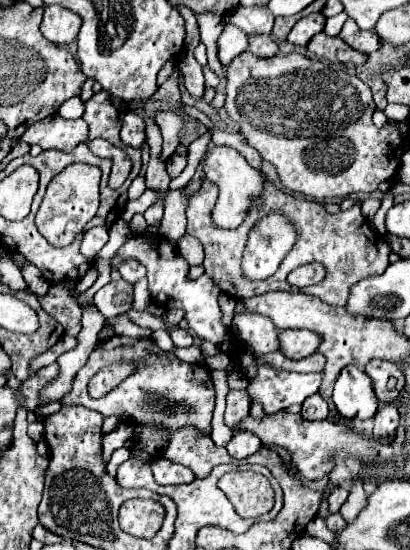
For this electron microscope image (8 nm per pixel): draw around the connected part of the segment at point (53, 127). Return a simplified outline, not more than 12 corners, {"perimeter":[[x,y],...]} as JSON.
{"perimeter":[[52,115],[28,127],[20,141],[72,151],[88,139],[84,119]]}

